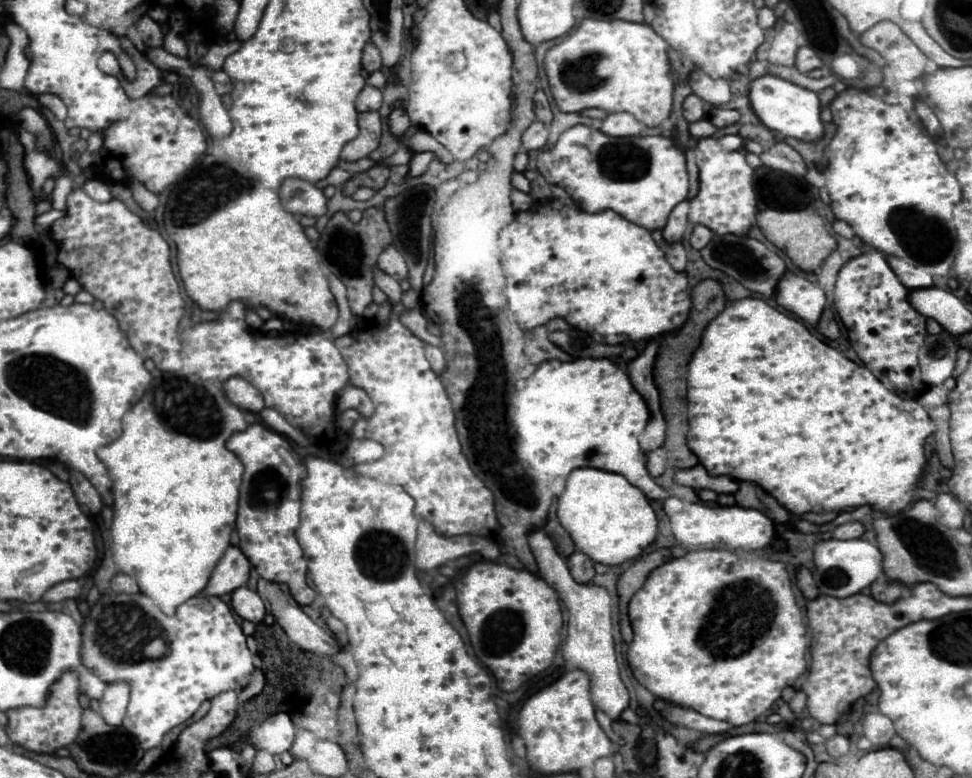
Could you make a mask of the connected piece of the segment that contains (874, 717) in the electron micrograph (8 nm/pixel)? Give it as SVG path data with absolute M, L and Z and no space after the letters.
M874 711L864 717L864 735L870 739L872 745L886 747L894 735L894 725L886 715Z

